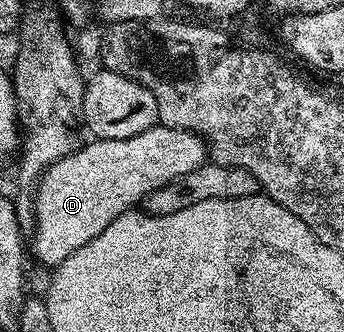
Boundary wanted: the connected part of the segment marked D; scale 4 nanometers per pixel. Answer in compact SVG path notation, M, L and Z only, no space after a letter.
M157 126L142 134L134 134L134 138L118 138L117 140L98 140L95 138L81 143L76 152L70 153L45 168L38 178L34 193L34 227L31 229L32 252L44 264L55 266L66 262L78 246L86 246L90 238L98 238L114 218L123 212L135 209L158 186L166 186L174 178L182 178L199 164L205 163L206 145L194 132L184 132L181 128Z

